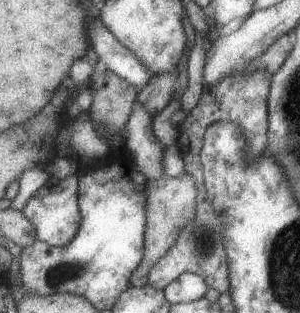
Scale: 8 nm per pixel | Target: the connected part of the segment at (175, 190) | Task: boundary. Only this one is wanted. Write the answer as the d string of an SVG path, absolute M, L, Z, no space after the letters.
M188 171L177 178L166 175L159 180L149 181L145 258L141 266L130 277L132 286L144 287L149 284L152 268L177 244L185 225L197 216L198 194L194 176Z

